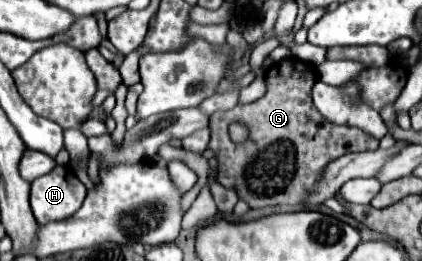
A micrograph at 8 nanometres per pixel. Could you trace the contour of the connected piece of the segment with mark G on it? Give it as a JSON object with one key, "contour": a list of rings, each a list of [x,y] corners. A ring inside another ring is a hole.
{"contour":[[[288,57],[280,63],[274,63],[266,71],[266,83],[268,91],[262,99],[248,103],[248,105],[236,105],[230,111],[218,111],[210,117],[210,149],[216,151],[218,159],[218,183],[224,187],[232,187],[238,191],[240,199],[244,199],[252,209],[256,207],[276,207],[276,205],[300,205],[306,199],[306,193],[318,183],[322,177],[326,165],[346,153],[352,151],[372,151],[378,149],[378,139],[370,137],[358,127],[348,127],[348,125],[336,125],[326,121],[318,109],[312,103],[312,87],[318,81],[316,67],[310,63],[304,63],[296,57]],[[240,121],[248,125],[250,137],[242,145],[234,145],[228,135],[228,125]]]}

